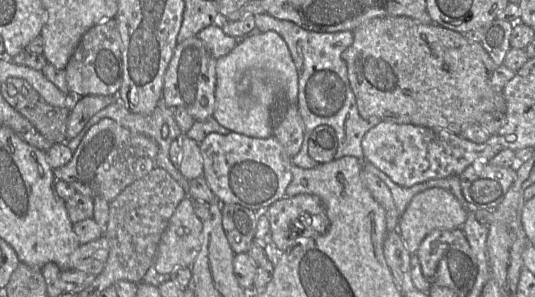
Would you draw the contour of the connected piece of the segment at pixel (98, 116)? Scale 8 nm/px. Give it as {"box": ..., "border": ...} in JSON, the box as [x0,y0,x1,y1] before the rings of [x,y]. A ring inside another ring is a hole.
{"box":[66,96,189,197],"border":[[[161,96],[156,108],[153,110],[152,113],[148,115],[132,113],[125,107],[124,103],[120,100],[120,98],[117,97],[114,102],[103,108],[101,111],[97,112],[95,115],[93,115],[90,118],[90,120],[87,122],[87,124],[84,126],[82,131],[75,138],[67,140],[66,144],[71,149],[72,152],[76,151],[80,142],[82,141],[82,139],[84,138],[84,136],[87,134],[87,132],[90,130],[92,126],[97,124],[103,118],[110,118],[116,123],[118,123],[119,125],[121,125],[122,127],[127,128],[131,132],[137,132],[152,138],[158,144],[156,167],[166,170],[184,189],[186,196],[189,197],[189,180],[187,180],[181,174],[179,169],[172,164],[169,157],[169,150],[171,147],[171,143],[175,139],[181,136],[181,131],[174,119],[175,110],[176,110],[175,108],[168,107]]]}

